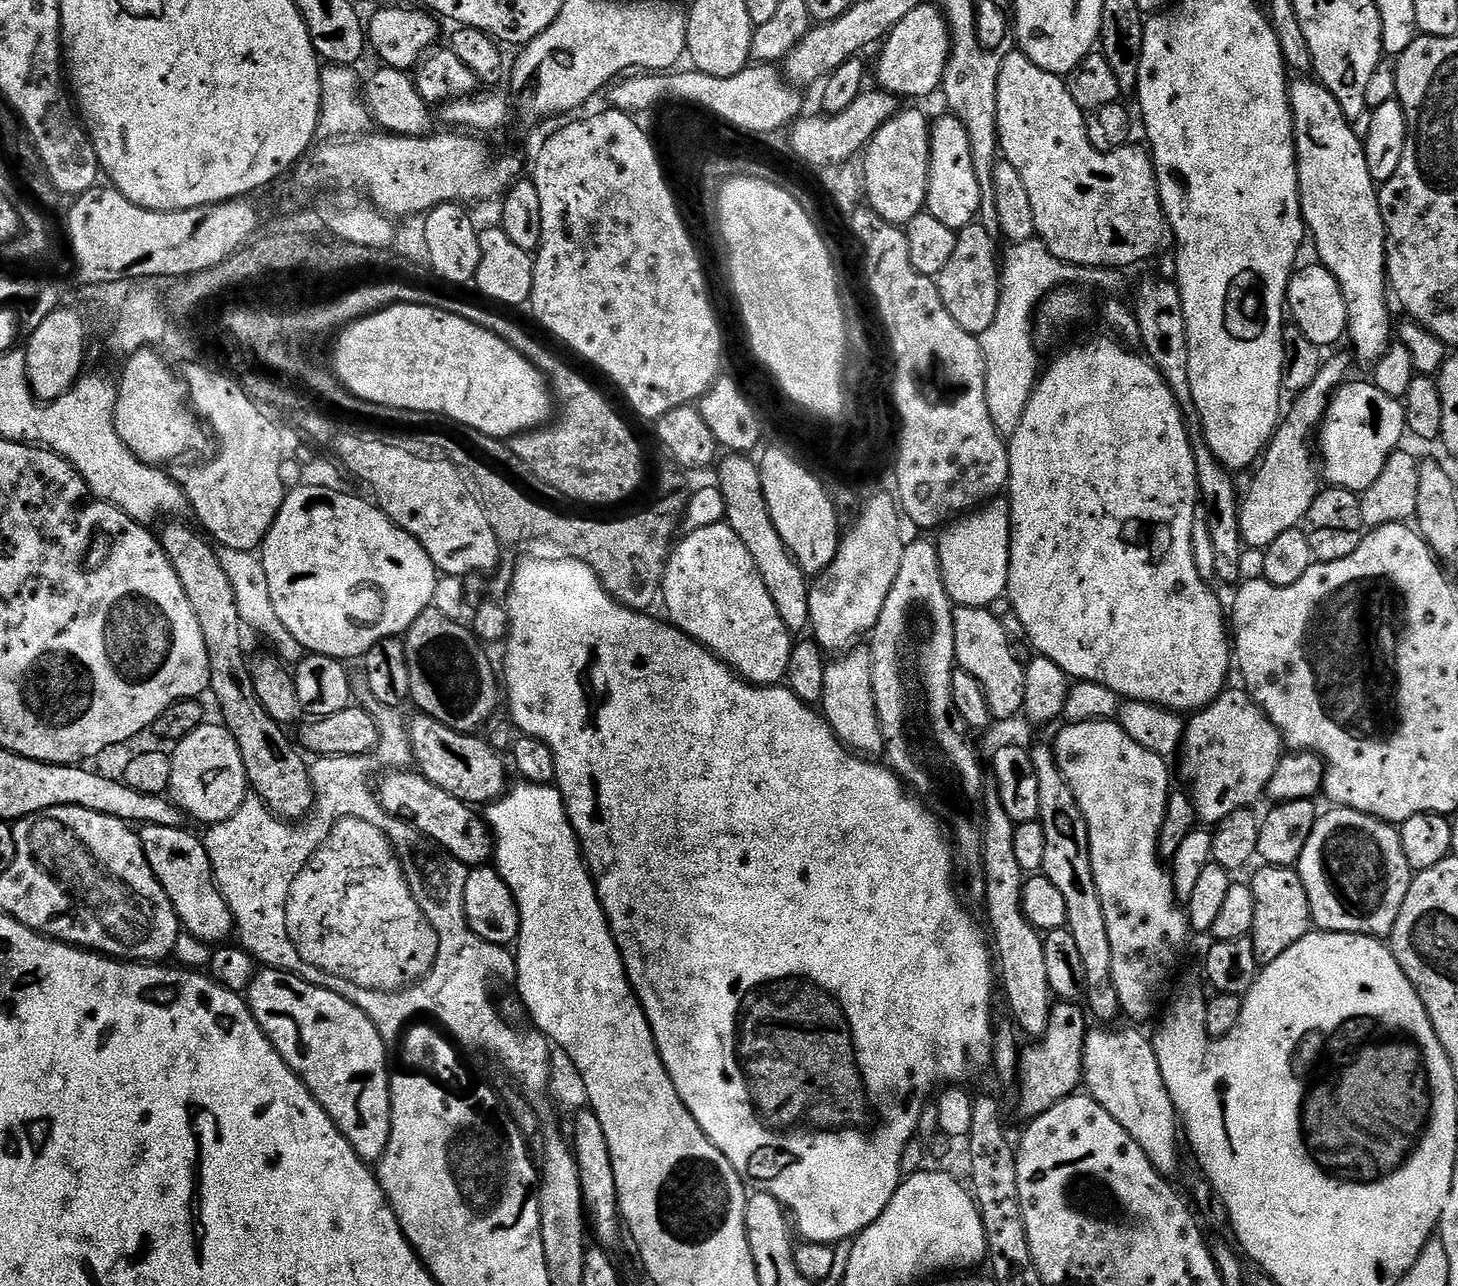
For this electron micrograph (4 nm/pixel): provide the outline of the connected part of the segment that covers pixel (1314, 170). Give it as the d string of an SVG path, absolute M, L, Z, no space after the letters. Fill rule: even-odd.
M1312 116L1298 121L1297 180L1299 190L1304 194L1304 208L1300 215L1310 242L1312 238L1314 244L1315 261L1327 269L1344 293L1348 307L1347 335L1350 340L1352 336L1352 344L1362 359L1376 362L1389 349L1392 340L1392 320L1388 317L1390 296L1386 291L1386 237L1384 219L1380 216L1378 188L1369 177L1365 161L1358 155L1354 132L1350 126L1336 132L1336 124L1332 124L1332 120L1328 120L1328 124L1320 124L1320 120L1312 120Z

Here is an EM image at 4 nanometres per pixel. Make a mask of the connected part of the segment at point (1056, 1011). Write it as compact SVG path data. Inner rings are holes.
M1057 1003L1049 1014L1048 1029L1041 1036L1034 1048L1026 1047L1019 1053L1018 1085L1020 1084L1020 1112L1027 1118L1035 1118L1046 1114L1056 1104L1063 1103L1073 1095L1083 1081L1083 1050L1086 1035L1084 1028L1085 1013L1078 1010L1073 1003Z

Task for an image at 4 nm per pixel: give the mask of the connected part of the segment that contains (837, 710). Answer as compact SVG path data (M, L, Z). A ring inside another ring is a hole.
M853 647L837 662L829 663L824 670L823 719L829 728L849 749L857 748L864 758L883 757L886 752L880 719L876 713L874 690L872 689L872 654L867 647Z

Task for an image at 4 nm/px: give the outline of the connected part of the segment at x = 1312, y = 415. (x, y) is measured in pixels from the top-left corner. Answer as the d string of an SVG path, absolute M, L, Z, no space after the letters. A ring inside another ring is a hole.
M1340 356L1328 357L1320 365L1318 378L1310 382L1305 392L1299 393L1292 404L1292 409L1287 409L1282 423L1272 435L1271 442L1255 469L1256 477L1244 496L1244 502L1239 505L1240 513L1240 538L1245 545L1248 544L1257 550L1269 548L1275 540L1281 539L1292 527L1303 521L1305 514L1310 510L1313 500L1306 498L1304 509L1304 484L1306 488L1318 488L1316 472L1312 469L1312 456L1308 453L1308 439L1312 432L1319 429L1324 412L1328 409L1328 402L1332 393L1345 383L1348 366Z

